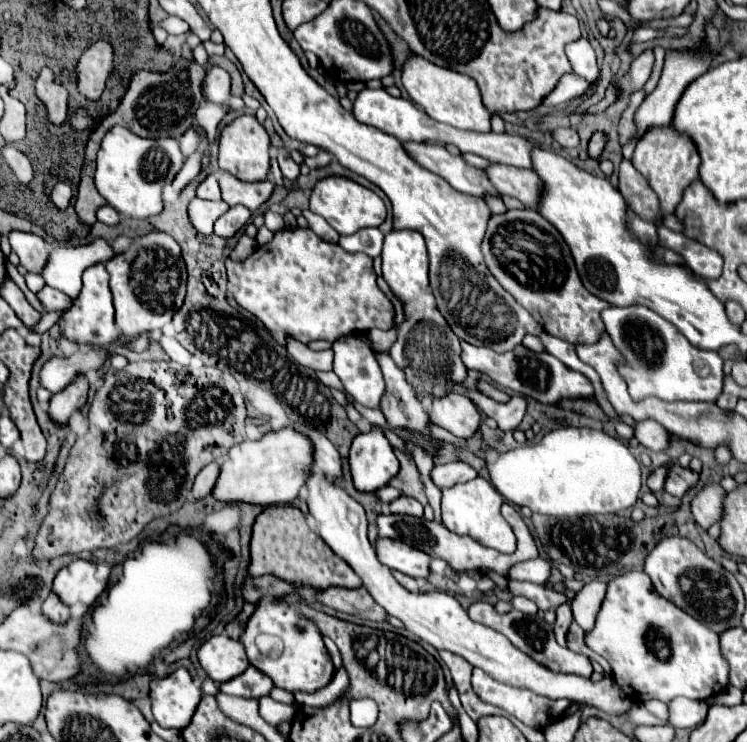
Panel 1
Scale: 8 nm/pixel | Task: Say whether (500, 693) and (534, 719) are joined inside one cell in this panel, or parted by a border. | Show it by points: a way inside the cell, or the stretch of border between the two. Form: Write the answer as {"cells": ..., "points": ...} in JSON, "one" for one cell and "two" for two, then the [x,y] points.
{"cells":"one","points":[[516,702]]}

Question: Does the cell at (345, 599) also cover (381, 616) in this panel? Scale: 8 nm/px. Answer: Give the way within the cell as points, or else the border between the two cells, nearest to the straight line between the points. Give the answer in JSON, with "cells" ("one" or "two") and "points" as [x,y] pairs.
{"cells":"one","points":[[363,607]]}

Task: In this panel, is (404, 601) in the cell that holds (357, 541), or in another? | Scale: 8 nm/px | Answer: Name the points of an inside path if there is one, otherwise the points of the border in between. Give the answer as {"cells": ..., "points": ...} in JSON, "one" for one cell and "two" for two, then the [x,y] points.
{"cells":"one","points":[[374,576]]}

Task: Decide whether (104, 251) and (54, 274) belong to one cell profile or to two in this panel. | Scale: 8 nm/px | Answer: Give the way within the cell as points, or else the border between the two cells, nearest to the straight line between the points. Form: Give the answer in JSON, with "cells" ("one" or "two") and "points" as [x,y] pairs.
{"cells":"one","points":[[79,260]]}

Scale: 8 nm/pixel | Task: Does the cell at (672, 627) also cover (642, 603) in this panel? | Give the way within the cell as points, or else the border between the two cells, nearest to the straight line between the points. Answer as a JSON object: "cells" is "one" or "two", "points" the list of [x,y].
{"cells":"one","points":[[656,618]]}

